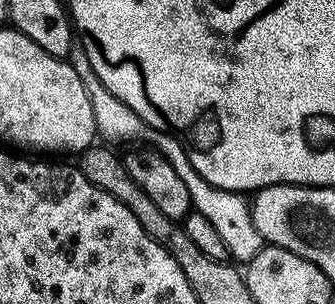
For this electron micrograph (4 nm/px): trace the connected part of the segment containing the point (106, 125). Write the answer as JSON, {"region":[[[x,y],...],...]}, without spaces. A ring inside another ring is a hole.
{"region":[[[77,47],[71,52],[69,63],[75,68],[77,75],[81,75],[81,83],[85,83],[85,91],[89,91],[99,133],[107,136],[111,141],[139,141],[135,143],[146,143],[158,149],[161,155],[165,155],[165,159],[169,159],[169,163],[173,163],[173,167],[177,167],[177,175],[181,175],[181,179],[189,186],[189,195],[193,195],[194,212],[205,215],[205,219],[213,223],[213,228],[221,234],[221,239],[225,239],[225,247],[229,247],[232,258],[236,262],[243,261],[242,263],[250,263],[253,259],[257,259],[257,255],[265,247],[265,242],[261,231],[257,231],[257,223],[253,223],[252,202],[244,194],[221,191],[205,179],[201,179],[193,163],[189,163],[187,152],[181,142],[174,136],[152,129],[128,105],[121,103],[121,99],[117,99],[117,95],[113,95],[113,91],[109,91],[105,83],[101,83],[101,79],[97,79],[89,63],[89,55],[82,47]]]}

